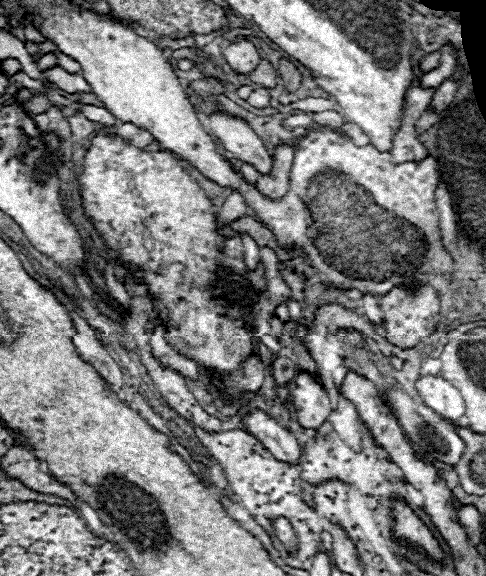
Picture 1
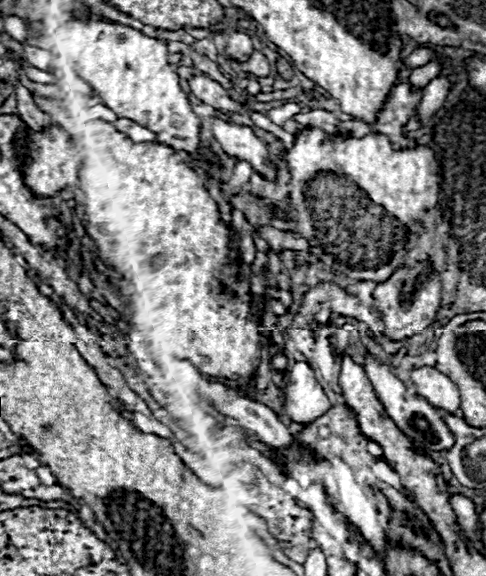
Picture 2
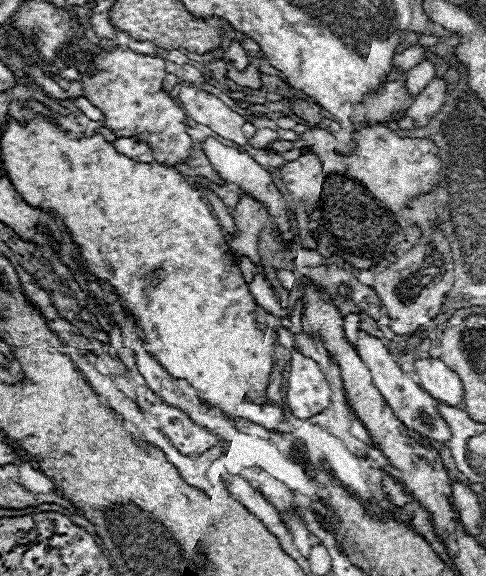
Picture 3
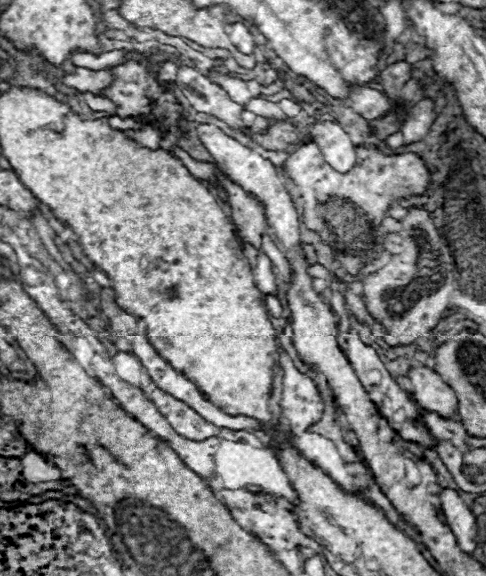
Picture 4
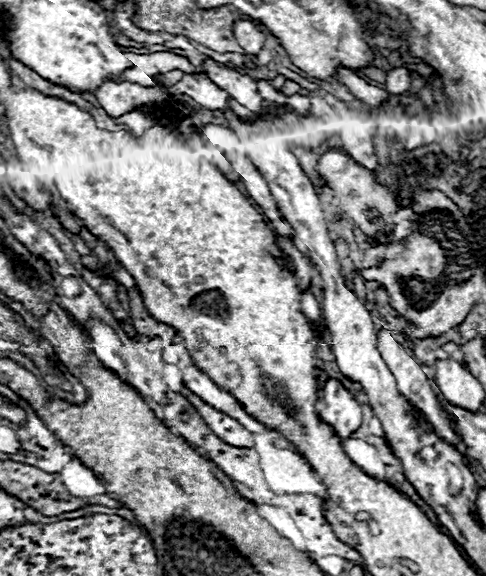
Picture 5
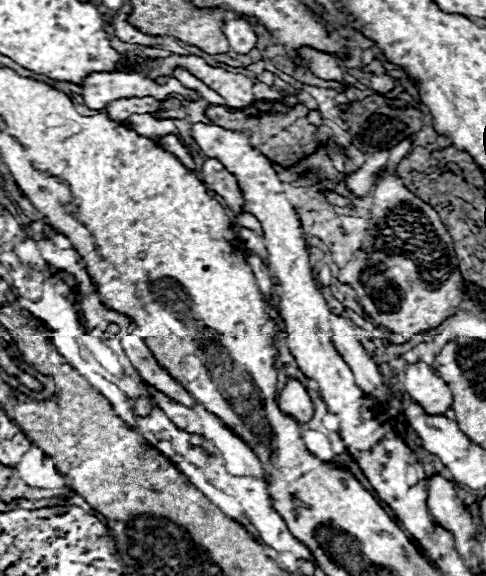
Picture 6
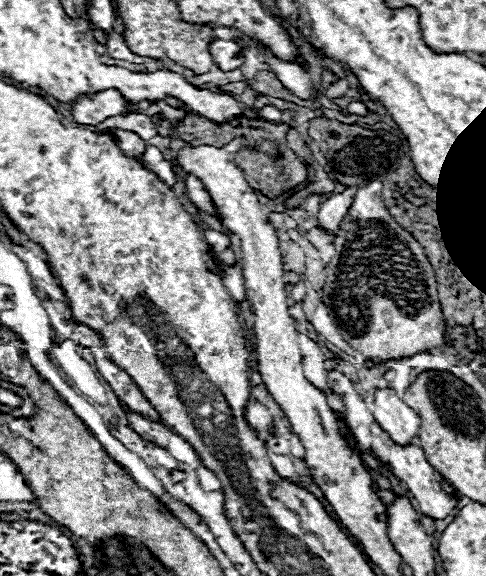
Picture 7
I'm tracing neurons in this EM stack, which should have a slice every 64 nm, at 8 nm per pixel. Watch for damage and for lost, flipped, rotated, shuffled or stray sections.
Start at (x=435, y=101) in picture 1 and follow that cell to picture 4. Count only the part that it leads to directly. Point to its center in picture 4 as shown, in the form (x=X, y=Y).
(x=418, y=120)

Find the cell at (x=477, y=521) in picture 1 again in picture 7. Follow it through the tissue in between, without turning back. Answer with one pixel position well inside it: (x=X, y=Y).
(x=409, y=536)

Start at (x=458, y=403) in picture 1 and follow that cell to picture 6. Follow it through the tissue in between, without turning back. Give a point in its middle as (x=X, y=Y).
(x=435, y=396)

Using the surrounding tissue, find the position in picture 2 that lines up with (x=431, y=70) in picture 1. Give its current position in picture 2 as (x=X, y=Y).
(x=429, y=64)

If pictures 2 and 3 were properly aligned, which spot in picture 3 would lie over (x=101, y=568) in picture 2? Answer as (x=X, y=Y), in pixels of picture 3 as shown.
(x=95, y=574)

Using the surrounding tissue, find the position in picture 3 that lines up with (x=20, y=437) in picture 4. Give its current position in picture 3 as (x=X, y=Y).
(x=16, y=449)

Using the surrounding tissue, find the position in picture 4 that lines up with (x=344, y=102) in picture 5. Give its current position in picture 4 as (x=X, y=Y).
(x=335, y=102)

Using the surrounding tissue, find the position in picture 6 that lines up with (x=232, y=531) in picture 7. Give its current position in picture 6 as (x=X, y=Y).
(x=267, y=510)

